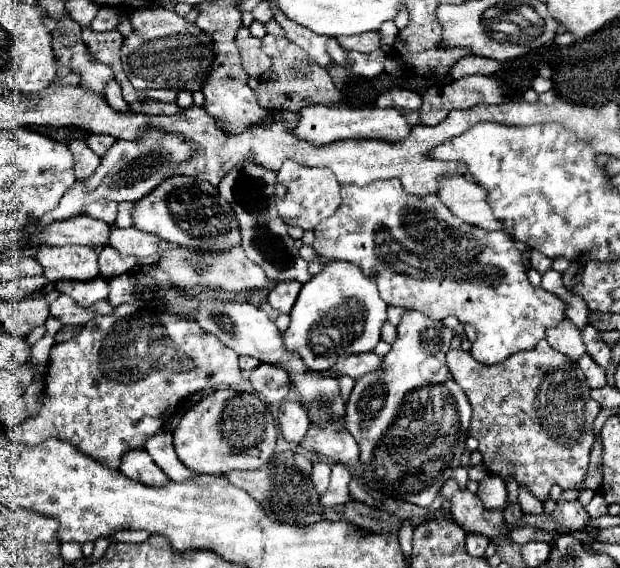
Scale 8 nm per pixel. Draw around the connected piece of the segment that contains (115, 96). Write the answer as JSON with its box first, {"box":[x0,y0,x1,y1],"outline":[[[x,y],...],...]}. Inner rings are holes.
{"box":[103,78,129,110],"outline":[[[111,78],[111,80],[107,82],[103,94],[105,94],[107,102],[109,102],[111,106],[115,106],[115,110],[129,110],[129,104],[123,100],[123,96],[121,96],[121,86],[117,84],[115,78]]]}

